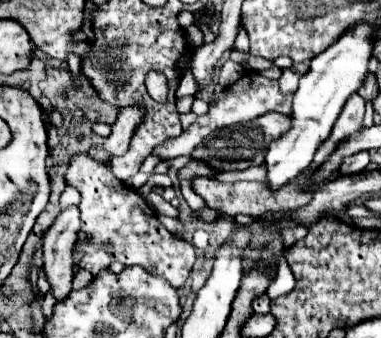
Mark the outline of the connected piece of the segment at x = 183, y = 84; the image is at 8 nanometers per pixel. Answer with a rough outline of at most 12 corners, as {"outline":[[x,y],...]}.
{"outline":[[192,74],[182,76],[176,98],[196,94],[196,80]]}

